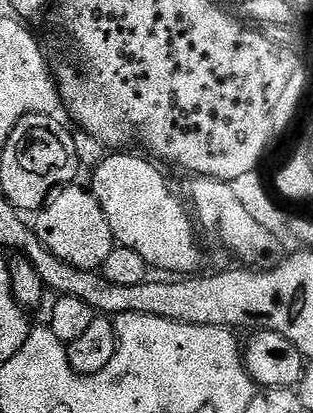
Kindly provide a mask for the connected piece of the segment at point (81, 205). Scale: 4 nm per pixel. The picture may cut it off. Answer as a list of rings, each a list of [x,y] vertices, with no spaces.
[[[79,183],[64,185],[62,189],[47,198],[46,205],[38,210],[33,228],[40,243],[57,259],[69,263],[78,269],[102,270],[105,259],[117,247],[113,231],[109,227],[109,219],[105,219],[105,211],[101,203],[91,193],[90,188],[79,186]]]

